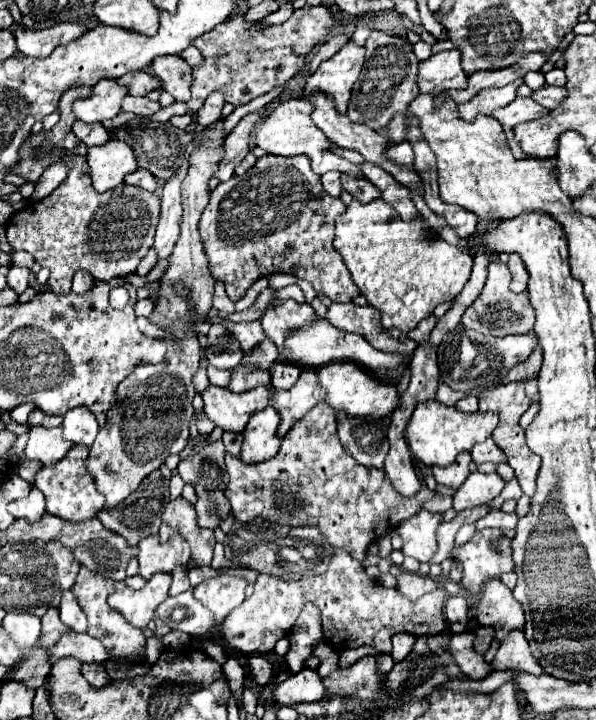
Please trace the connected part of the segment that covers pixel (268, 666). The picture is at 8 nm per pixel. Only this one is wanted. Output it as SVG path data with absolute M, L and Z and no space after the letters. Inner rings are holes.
M252 654L248 657L248 667L252 680L260 686L265 686L275 676L275 669L265 655Z

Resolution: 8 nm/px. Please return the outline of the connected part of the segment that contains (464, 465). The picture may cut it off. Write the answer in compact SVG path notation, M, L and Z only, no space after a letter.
M462 452L462 454L458 454L456 464L450 464L446 468L434 466L432 474L434 474L438 484L450 486L450 488L460 488L464 484L464 480L468 478L468 474L470 474L470 464L472 464L470 452Z

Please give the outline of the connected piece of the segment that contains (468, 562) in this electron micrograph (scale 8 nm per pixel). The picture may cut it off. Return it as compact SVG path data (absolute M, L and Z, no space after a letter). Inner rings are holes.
M500 528L478 530L470 542L452 550L452 558L462 564L462 586L470 594L478 594L486 580L514 568L510 538ZM492 544L498 544L500 552L494 552Z

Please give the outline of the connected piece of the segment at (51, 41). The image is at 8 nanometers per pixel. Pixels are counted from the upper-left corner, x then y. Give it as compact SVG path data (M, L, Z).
M60 22L60 24L56 24L52 28L44 28L44 30L20 28L14 32L14 38L16 38L18 52L22 52L26 56L44 58L44 56L50 56L56 46L68 44L68 42L80 38L84 32L86 32L84 24Z

